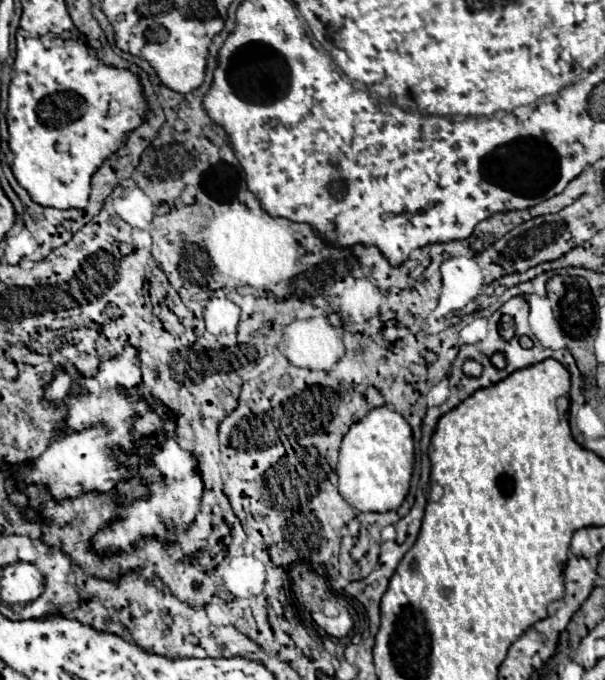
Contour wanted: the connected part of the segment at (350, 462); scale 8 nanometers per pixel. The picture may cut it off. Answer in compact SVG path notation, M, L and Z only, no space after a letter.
M380 406L368 412L346 432L340 458L336 464L340 496L360 512L388 512L396 510L408 490L414 466L414 444L408 422L390 406Z

